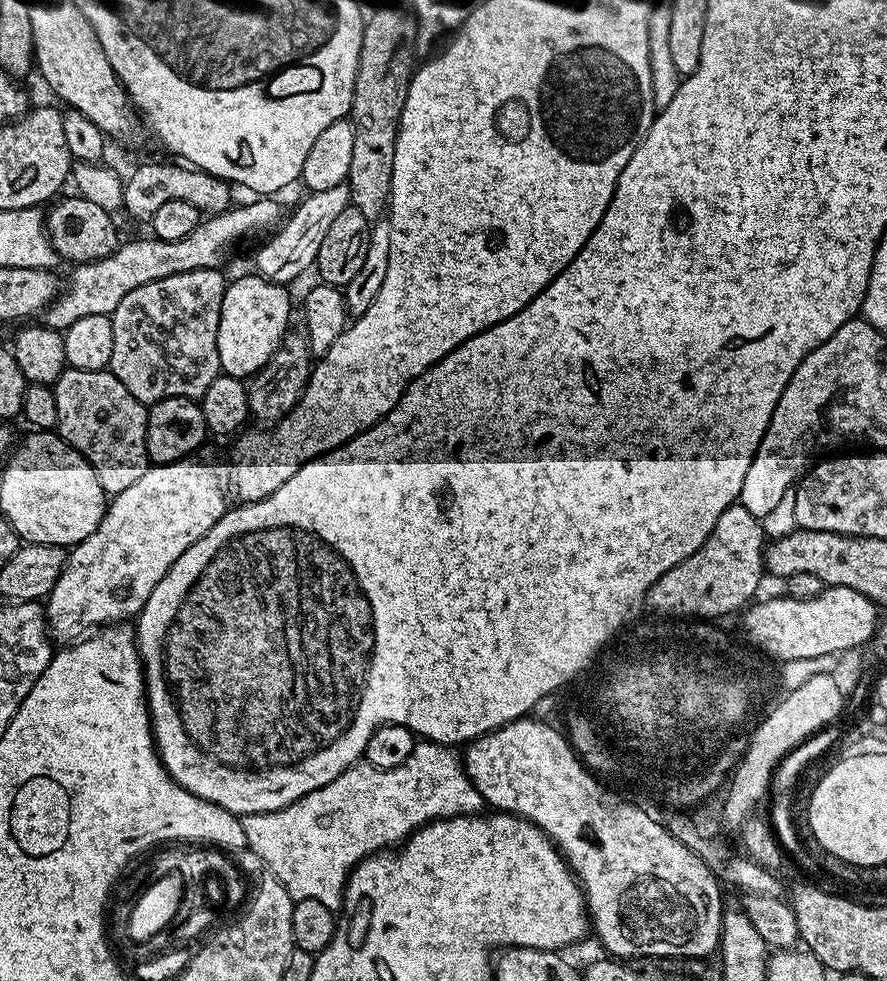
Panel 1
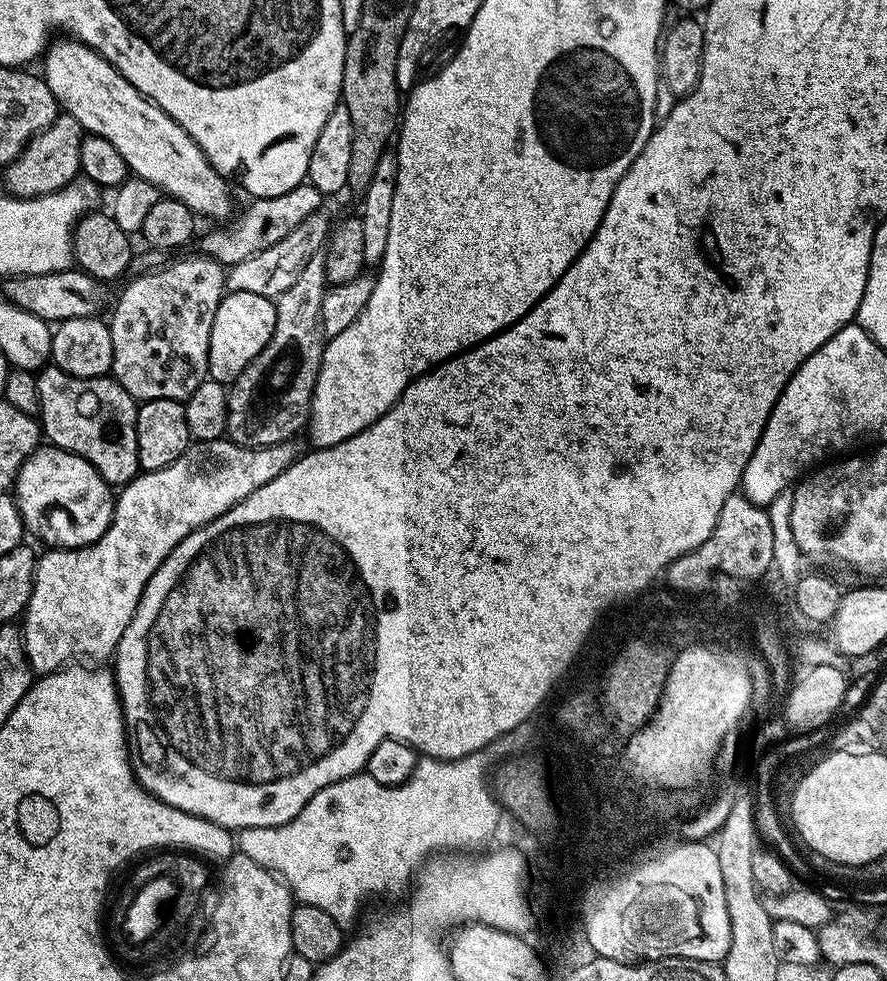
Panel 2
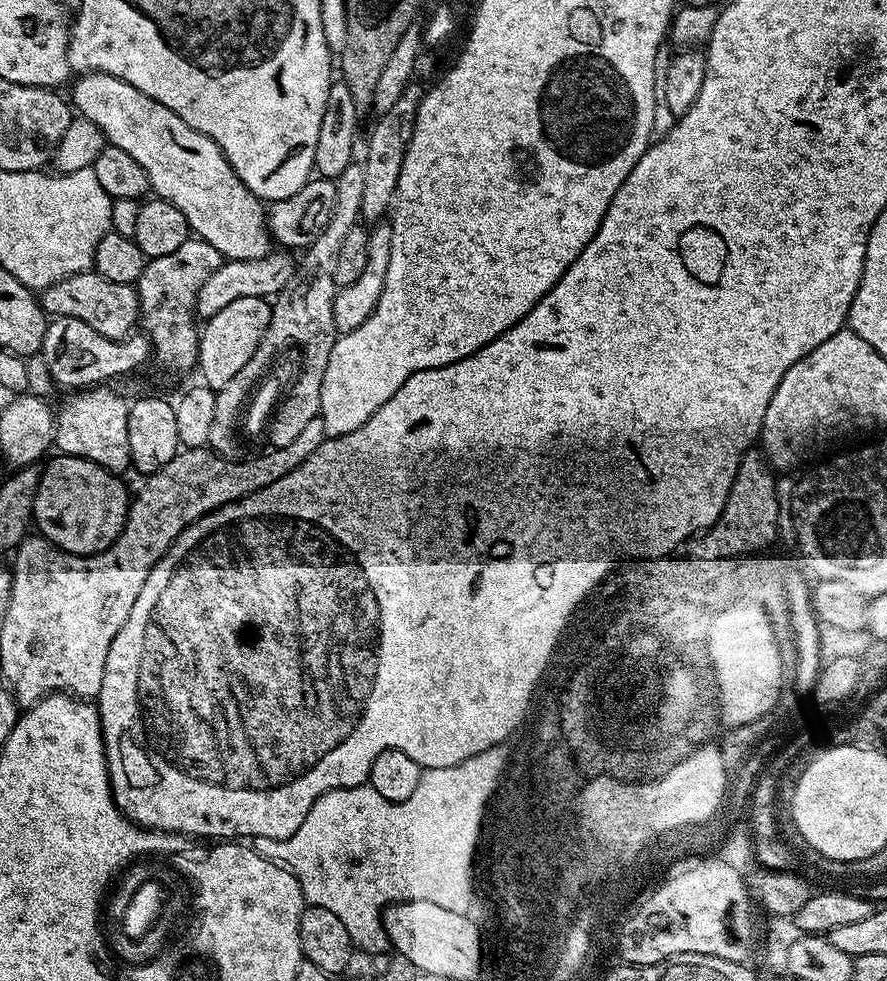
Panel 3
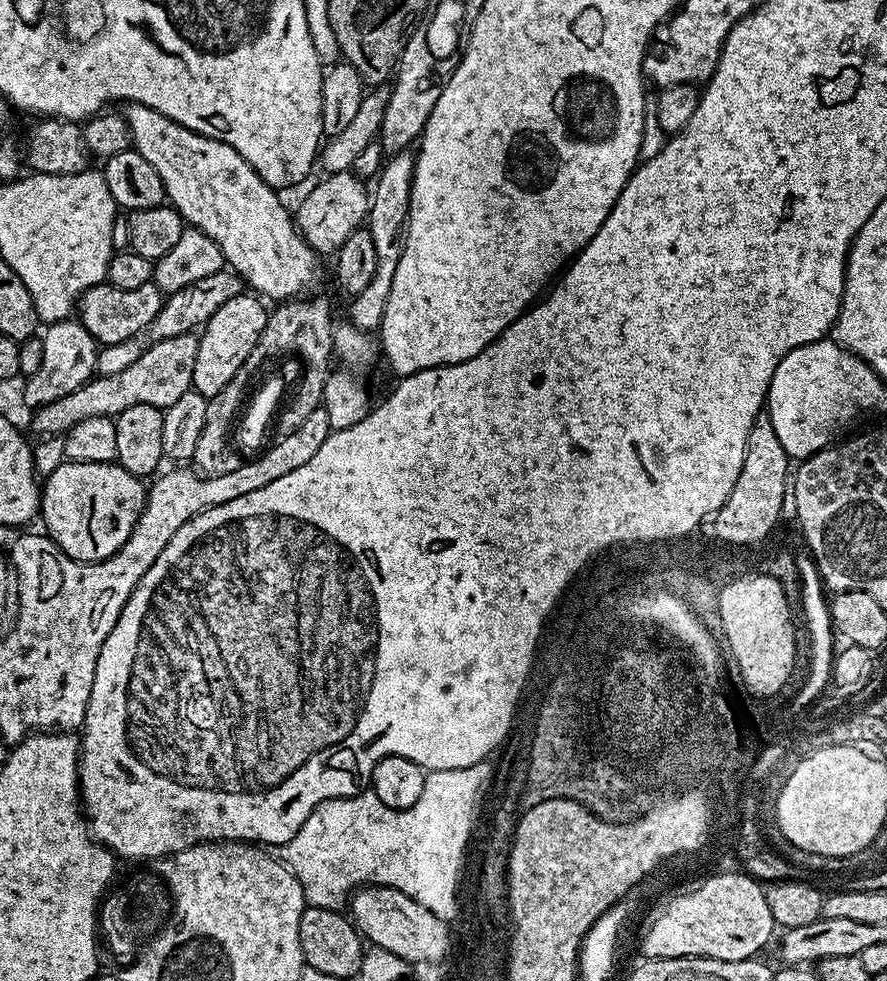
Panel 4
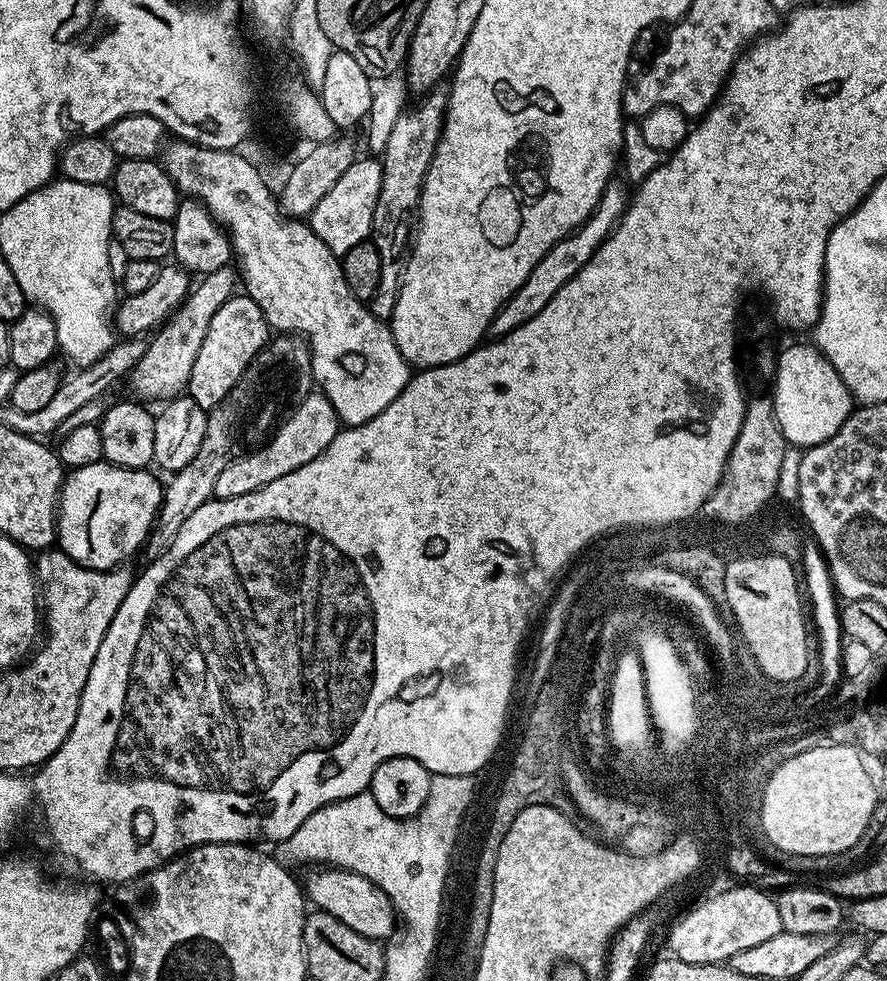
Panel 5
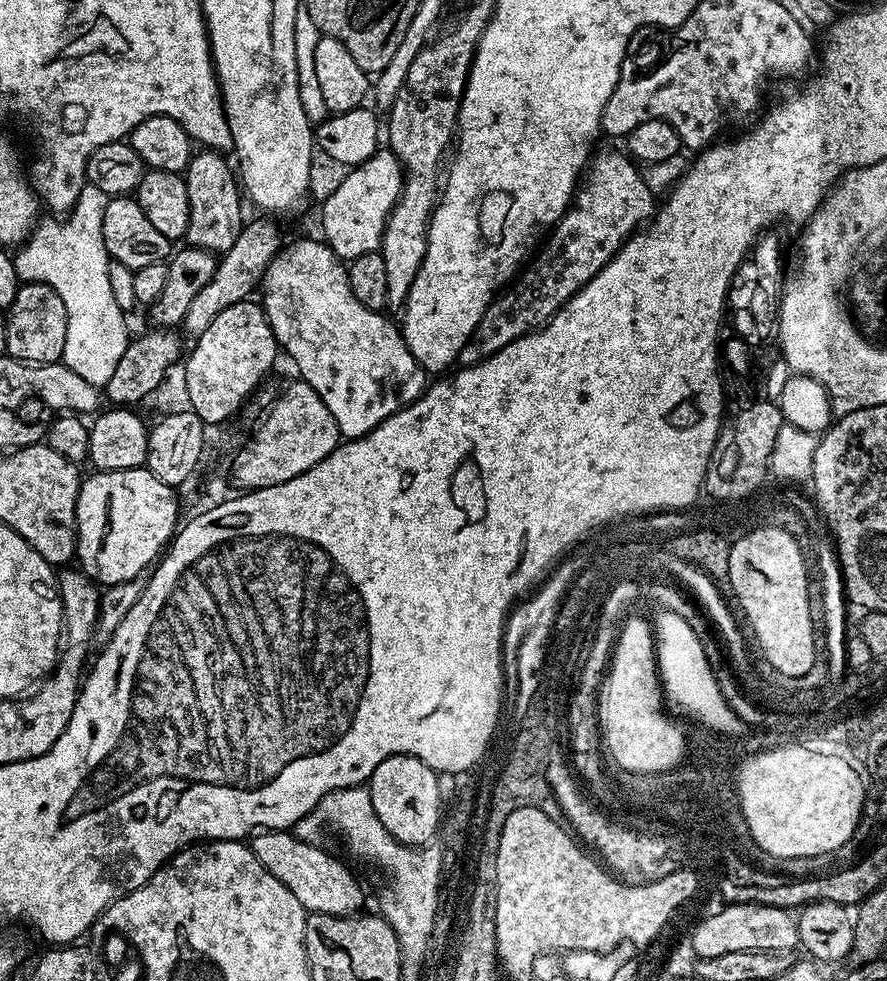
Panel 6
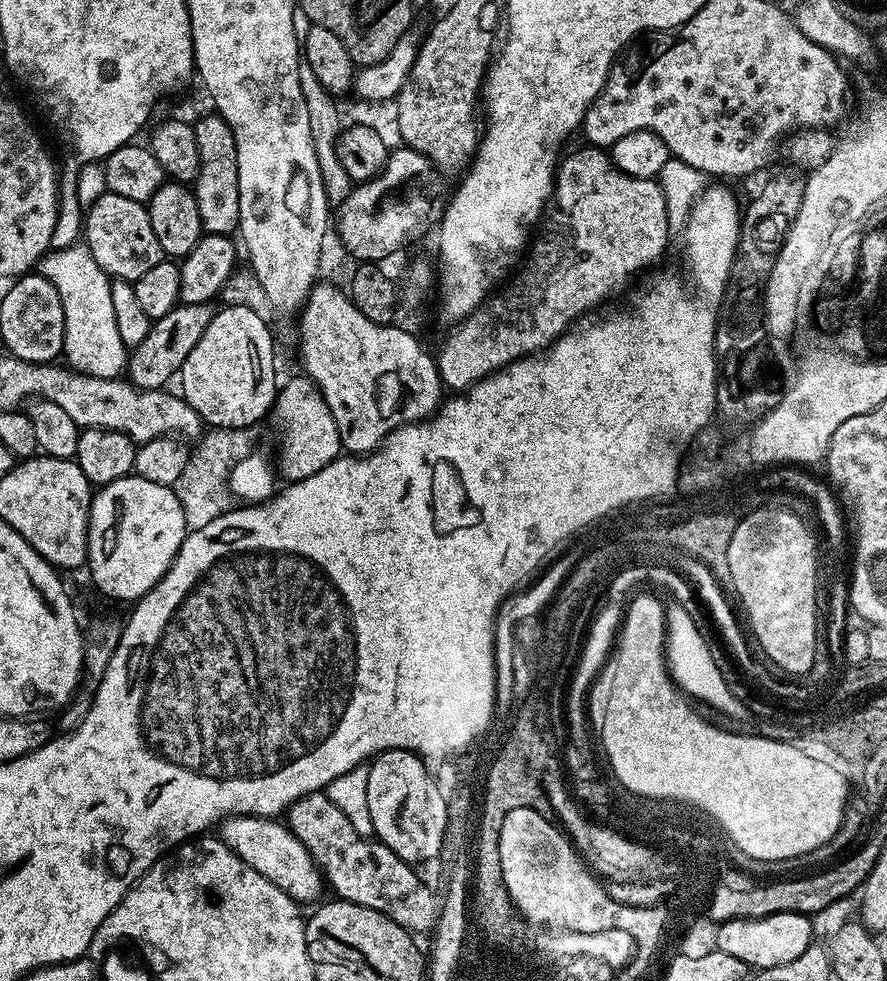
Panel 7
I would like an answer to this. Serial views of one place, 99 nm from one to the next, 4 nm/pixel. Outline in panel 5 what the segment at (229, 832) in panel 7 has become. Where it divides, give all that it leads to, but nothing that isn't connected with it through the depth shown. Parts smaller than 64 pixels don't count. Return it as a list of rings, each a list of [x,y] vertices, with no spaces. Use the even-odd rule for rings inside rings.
[[[327,866],[309,872],[312,873],[308,876],[308,884],[306,880],[306,896],[311,903],[312,900],[316,903],[313,905],[319,911],[338,918],[338,922],[346,922],[350,930],[358,930],[358,934],[371,940],[387,941],[397,931],[396,908],[388,895],[377,884],[370,882],[370,878],[362,878],[362,874],[347,872],[345,868]]]

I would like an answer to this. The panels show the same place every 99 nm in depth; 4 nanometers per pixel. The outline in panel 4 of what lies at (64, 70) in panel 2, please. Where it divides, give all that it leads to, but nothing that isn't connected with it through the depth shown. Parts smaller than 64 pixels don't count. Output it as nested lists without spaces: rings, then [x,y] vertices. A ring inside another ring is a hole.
[[[135,102],[127,105],[122,115],[128,121],[128,134],[131,147],[154,170],[158,170],[158,178],[162,178],[162,186],[167,203],[179,212],[185,225],[197,228],[202,234],[214,238],[224,255],[225,265],[235,272],[253,293],[272,302],[288,302],[299,297],[316,280],[317,253],[296,231],[296,222],[290,208],[280,201],[281,193],[268,185],[226,142],[211,140],[209,136],[200,136],[194,130],[166,118],[158,110],[145,104]]]

